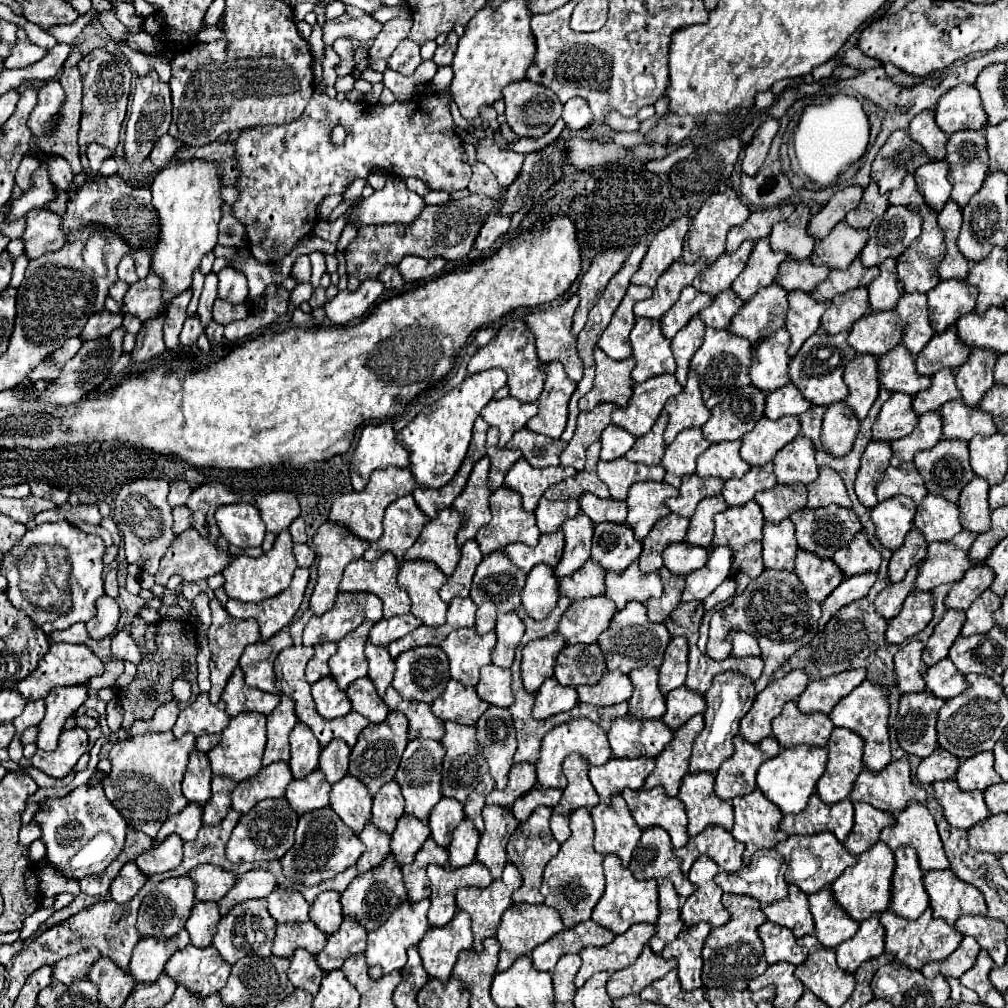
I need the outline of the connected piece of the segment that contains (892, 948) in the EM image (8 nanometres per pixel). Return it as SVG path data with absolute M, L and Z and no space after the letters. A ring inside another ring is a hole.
M925 909L925 913L915 921L903 919L903 917L895 915L893 911L885 911L885 913L881 913L881 923L887 933L885 935L885 947L887 947L885 951L895 953L897 961L905 963L911 969L921 969L925 963L945 959L947 955L951 955L957 949L957 945L963 939L963 933L959 933L953 925L947 925L943 919L935 919L931 915L931 909Z

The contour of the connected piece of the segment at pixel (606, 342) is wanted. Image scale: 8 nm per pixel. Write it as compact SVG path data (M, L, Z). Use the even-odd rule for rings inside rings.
M629 285L621 305L617 307L609 327L603 331L601 339L597 341L597 347L603 349L611 359L627 359L631 357L631 341L629 333L631 327L635 325L635 315L633 315L633 305L641 299L647 299L653 295L651 287L639 287L639 285Z

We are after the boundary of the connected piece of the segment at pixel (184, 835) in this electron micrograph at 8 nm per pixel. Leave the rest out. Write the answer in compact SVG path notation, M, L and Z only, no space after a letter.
M189 803L181 813L169 817L169 819L163 823L163 827L161 827L157 839L153 841L153 845L159 845L159 843L161 843L165 837L169 837L171 833L177 833L183 841L195 839L197 831L203 827L201 817L203 817L203 807L197 805L197 803Z

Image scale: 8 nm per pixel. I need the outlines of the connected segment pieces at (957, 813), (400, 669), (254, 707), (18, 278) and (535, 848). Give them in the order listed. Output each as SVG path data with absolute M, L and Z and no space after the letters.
M955 779L937 781L933 787L943 805L943 815L953 827L971 829L975 823L991 815L983 801L983 791L961 791Z
M435 645L409 649L407 653L401 653L395 663L397 671L393 687L409 701L431 705L445 691L451 679L447 655Z
M237 667L231 673L231 679L227 681L227 687L223 689L221 699L227 703L227 713L231 717L245 713L245 711L269 715L279 705L279 695L263 693L255 687L249 687L245 683L245 675L243 675L241 667Z
M21 255L15 259L13 263L13 275L11 275L11 281L9 281L9 287L19 287L21 281L23 281L23 273L27 269L27 263L29 263L29 257Z
M537 807L533 815L517 827L517 831L511 835L509 845L507 845L507 857L509 861L515 863L519 873L523 875L523 885L513 893L513 903L543 903L543 895L539 893L541 887L541 875L549 859L559 851L559 843L555 841L551 829L549 829L549 819L551 819L551 807Z

